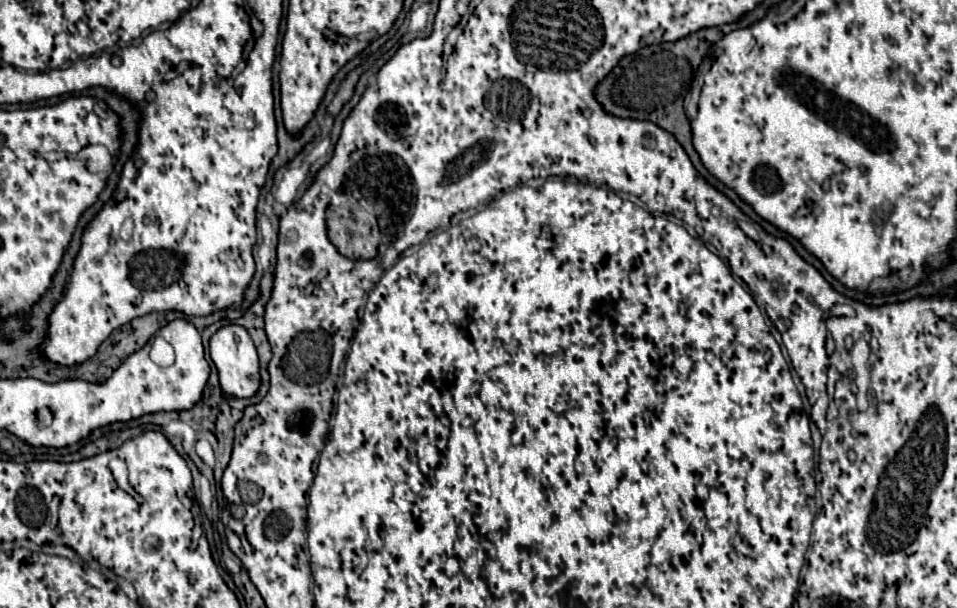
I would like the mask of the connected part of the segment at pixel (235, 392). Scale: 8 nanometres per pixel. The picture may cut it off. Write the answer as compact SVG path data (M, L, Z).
M224 325L220 327L210 339L210 357L218 367L220 385L224 395L230 397L252 397L260 387L260 373L258 373L258 353L254 347L252 337L242 325Z

